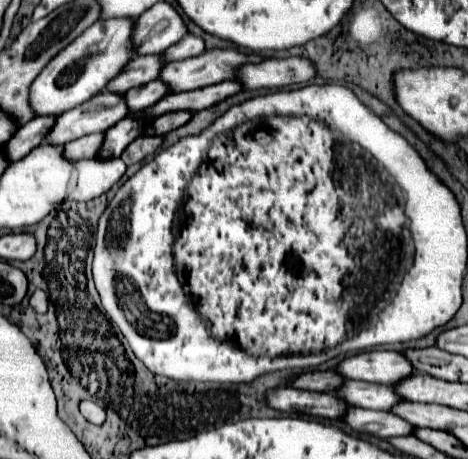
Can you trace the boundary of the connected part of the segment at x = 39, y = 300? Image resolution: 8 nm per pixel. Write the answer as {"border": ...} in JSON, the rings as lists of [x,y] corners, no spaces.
{"border":[[[36,289],[34,295],[30,297],[30,305],[32,305],[32,309],[34,309],[36,313],[44,313],[44,311],[48,311],[48,295],[46,295],[44,291]]]}

